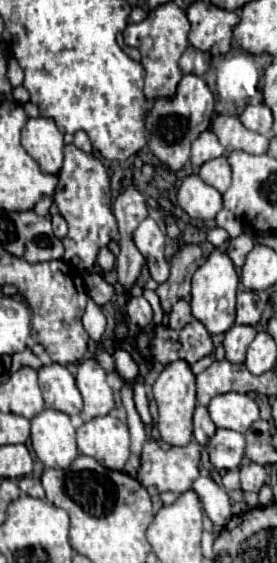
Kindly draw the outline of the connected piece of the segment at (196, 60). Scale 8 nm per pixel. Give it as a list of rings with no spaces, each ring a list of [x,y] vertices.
[[[191,45],[185,49],[185,53],[179,59],[179,67],[183,73],[193,73],[193,75],[203,75],[209,69],[209,63],[205,55],[199,49],[193,49]]]

